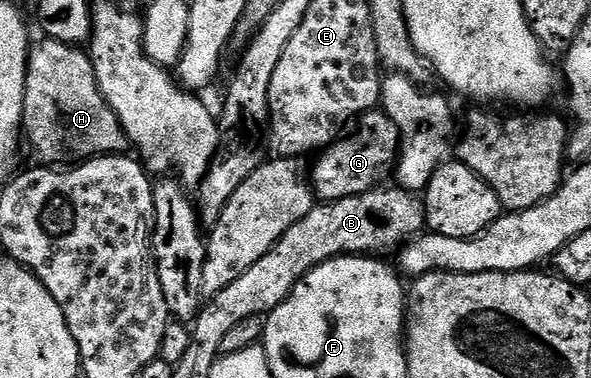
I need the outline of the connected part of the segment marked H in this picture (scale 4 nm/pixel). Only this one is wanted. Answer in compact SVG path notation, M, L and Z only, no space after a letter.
M42 40L30 52L30 62L26 66L26 95L22 105L22 124L25 137L46 158L66 158L70 146L78 156L101 156L117 154L128 146L126 132L116 112L106 103L98 80L94 75L93 61L85 49L69 46L63 42Z

